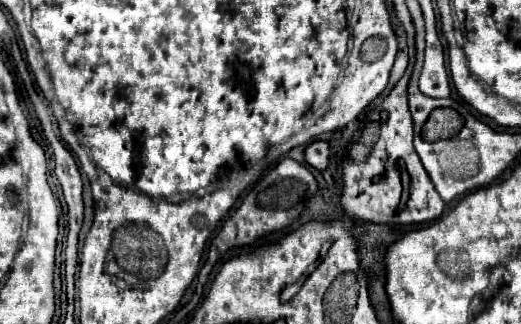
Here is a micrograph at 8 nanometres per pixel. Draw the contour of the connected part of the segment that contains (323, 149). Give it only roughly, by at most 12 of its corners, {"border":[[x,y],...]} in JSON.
{"border":[[312,142],[306,162],[318,170],[330,166],[330,144]]}

